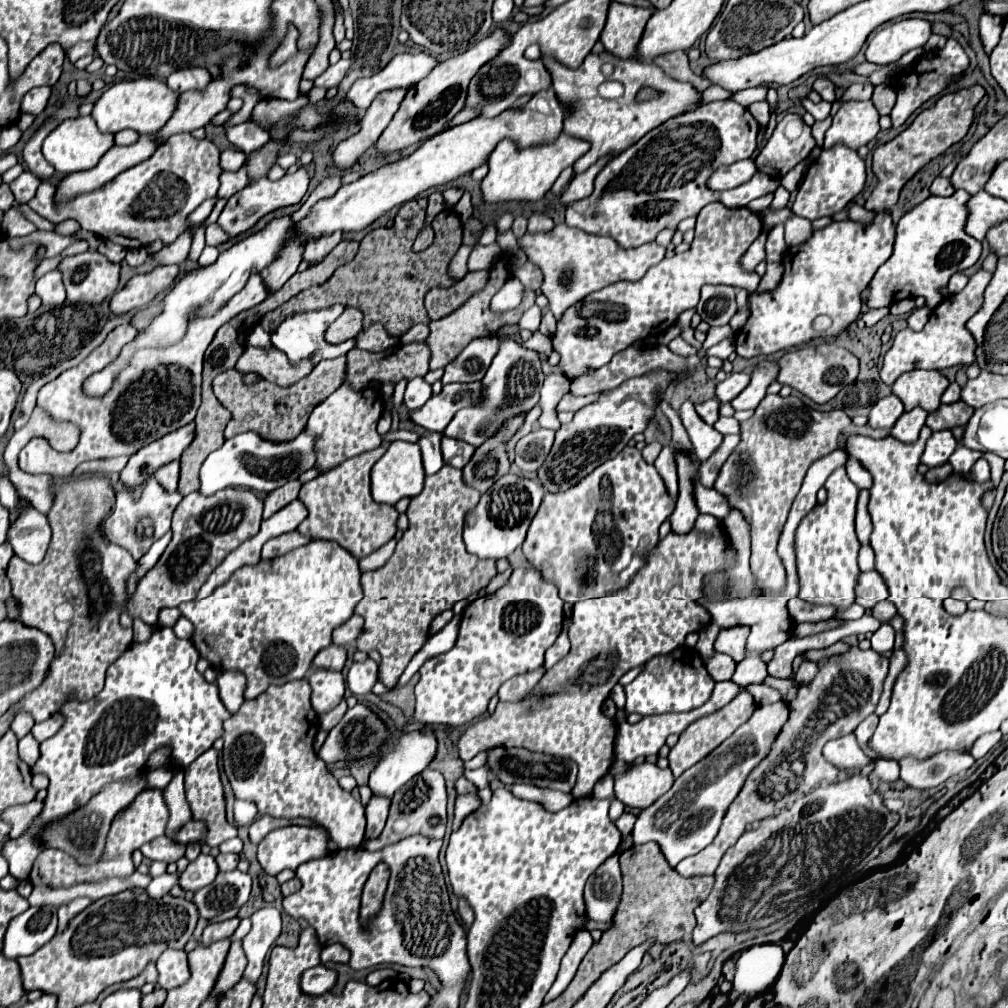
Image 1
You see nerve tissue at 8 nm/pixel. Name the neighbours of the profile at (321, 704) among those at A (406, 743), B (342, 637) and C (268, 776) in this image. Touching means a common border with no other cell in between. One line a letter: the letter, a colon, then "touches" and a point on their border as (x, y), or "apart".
A: apart
B: apart
C: touches (310, 696)

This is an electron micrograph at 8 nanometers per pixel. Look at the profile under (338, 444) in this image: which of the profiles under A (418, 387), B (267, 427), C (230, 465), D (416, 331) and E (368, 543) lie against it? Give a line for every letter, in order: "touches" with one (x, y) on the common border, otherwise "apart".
A: apart
B: touches (320, 403)
C: touches (313, 445)
D: touches (354, 388)
E: touches (353, 457)

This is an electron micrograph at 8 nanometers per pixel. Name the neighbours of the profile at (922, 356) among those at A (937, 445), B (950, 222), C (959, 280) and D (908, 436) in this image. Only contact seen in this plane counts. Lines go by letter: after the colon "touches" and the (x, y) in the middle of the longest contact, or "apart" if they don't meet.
A: apart
B: touches (938, 304)
C: touches (960, 290)
D: apart

